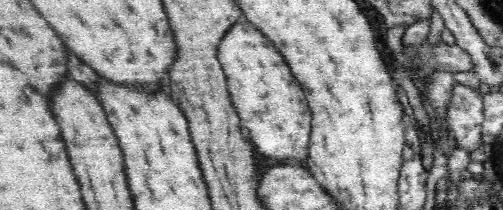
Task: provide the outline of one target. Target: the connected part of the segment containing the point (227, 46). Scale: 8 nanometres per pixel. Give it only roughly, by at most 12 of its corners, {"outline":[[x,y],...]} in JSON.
{"outline":[[248,20],[219,54],[256,152],[304,166],[312,112],[272,40]]}

